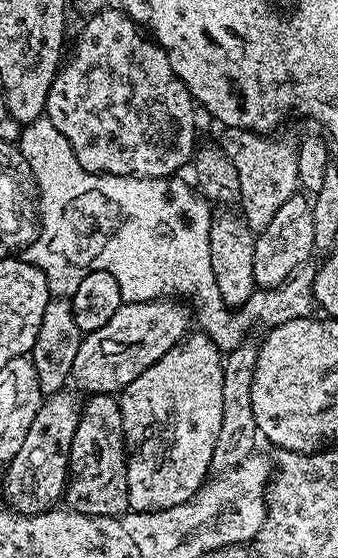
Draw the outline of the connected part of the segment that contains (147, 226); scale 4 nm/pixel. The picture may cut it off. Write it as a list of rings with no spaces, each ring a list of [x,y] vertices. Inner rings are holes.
[[[46,115],[38,117],[37,120],[22,126],[17,148],[23,152],[23,161],[31,168],[31,177],[35,180],[36,187],[39,188],[39,234],[36,235],[35,242],[28,247],[27,253],[25,253],[25,260],[30,265],[35,265],[41,270],[47,280],[49,291],[56,298],[70,298],[71,293],[77,291],[77,283],[81,283],[81,279],[85,279],[85,275],[89,275],[93,271],[109,271],[109,275],[113,275],[113,279],[117,279],[117,287],[121,287],[121,299],[124,303],[145,303],[146,301],[187,299],[183,297],[191,297],[189,305],[193,310],[194,316],[197,318],[198,328],[206,333],[216,347],[224,354],[231,353],[237,346],[246,342],[249,337],[247,332],[249,332],[258,321],[263,324],[263,327],[270,327],[273,325],[280,325],[281,323],[289,323],[289,319],[309,317],[316,312],[316,266],[311,263],[304,265],[302,269],[298,269],[297,272],[291,276],[291,280],[288,281],[286,285],[279,286],[278,289],[264,289],[261,295],[252,295],[244,305],[235,308],[225,304],[221,299],[221,291],[217,291],[217,279],[213,279],[213,263],[209,263],[209,231],[211,230],[211,222],[213,220],[213,212],[211,213],[211,210],[213,210],[212,206],[206,198],[200,196],[190,185],[191,190],[190,187],[182,181],[182,176],[118,177],[117,175],[109,175],[108,173],[90,173],[89,171],[85,171],[85,167],[81,167],[81,163],[77,163],[77,155],[73,155],[73,147],[69,147],[69,139],[65,139],[65,135],[61,135],[61,131],[57,131],[57,127],[53,127],[53,123]]]

